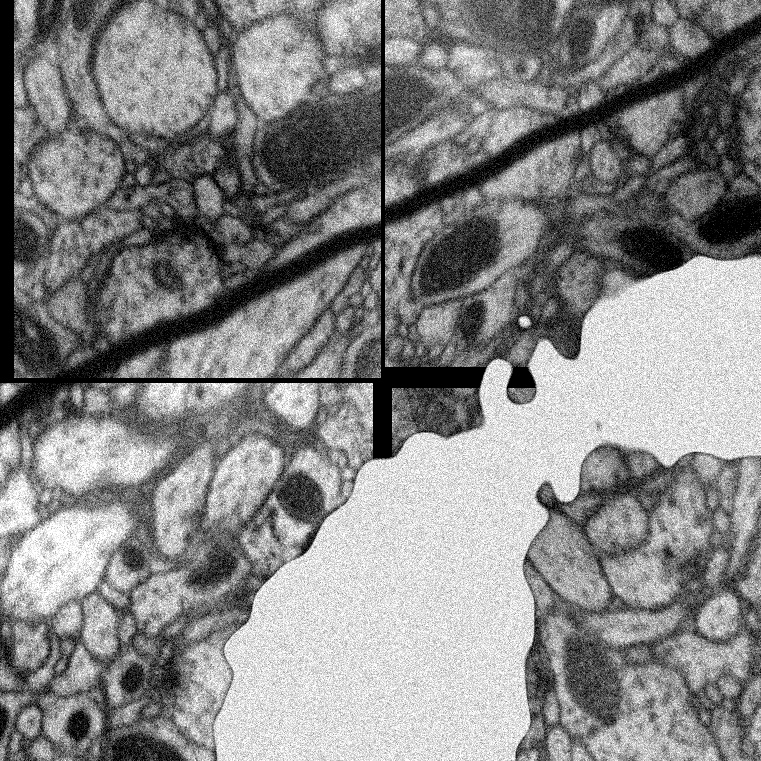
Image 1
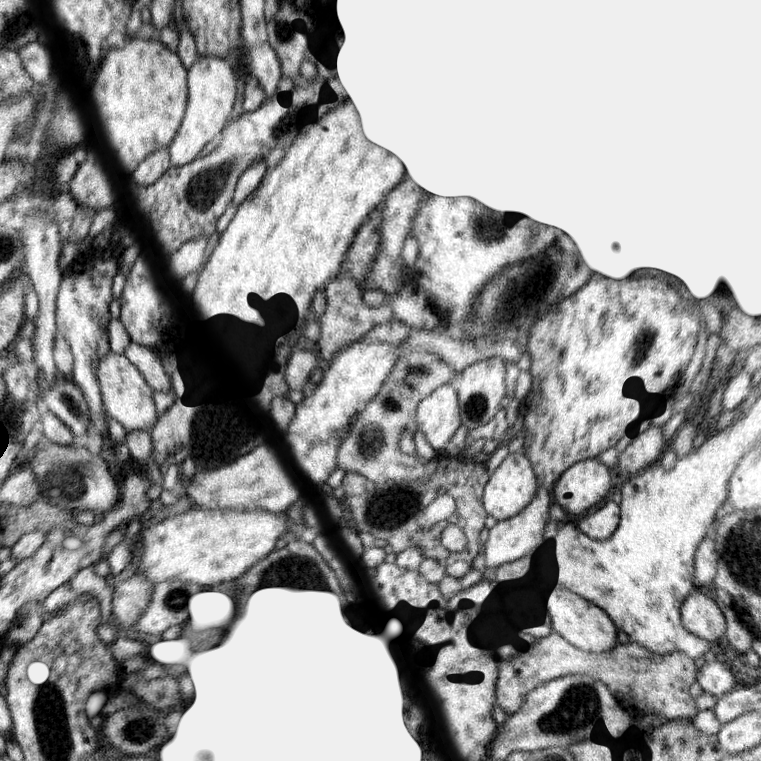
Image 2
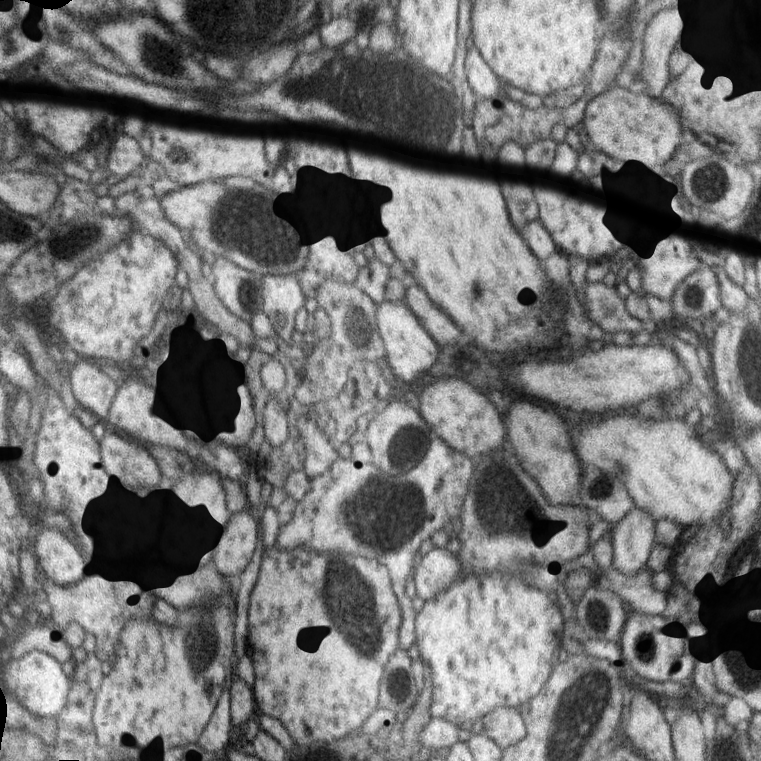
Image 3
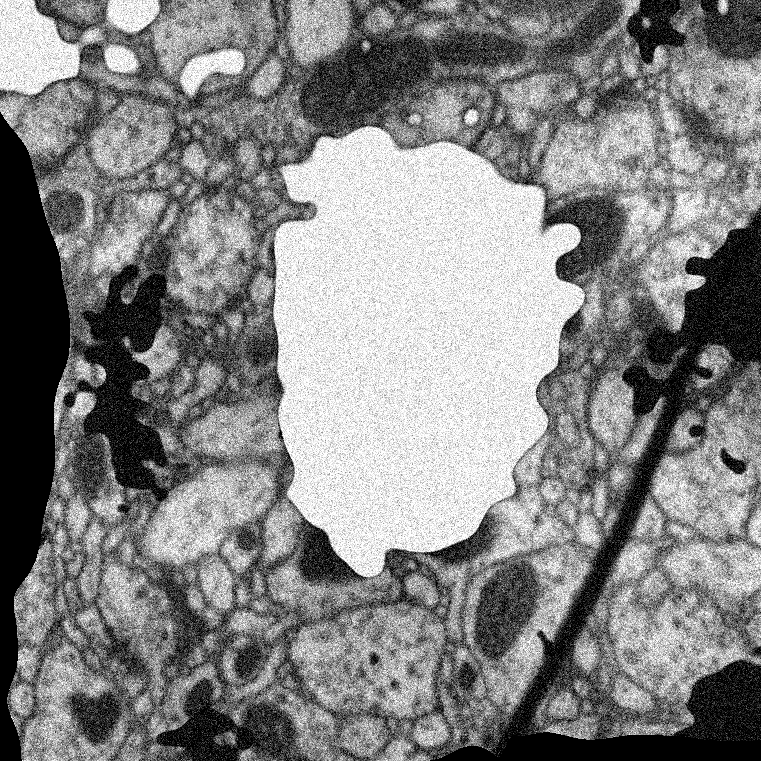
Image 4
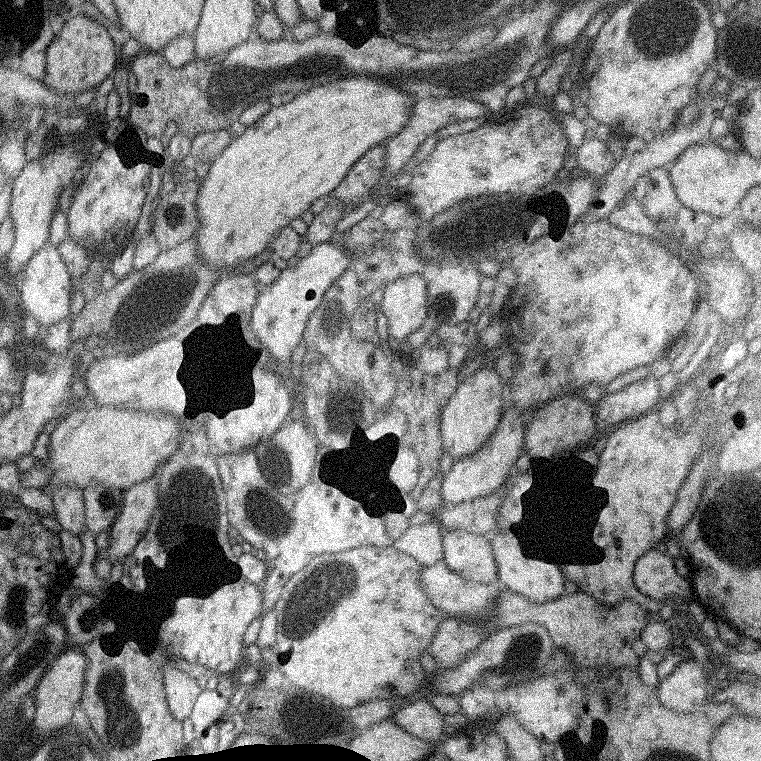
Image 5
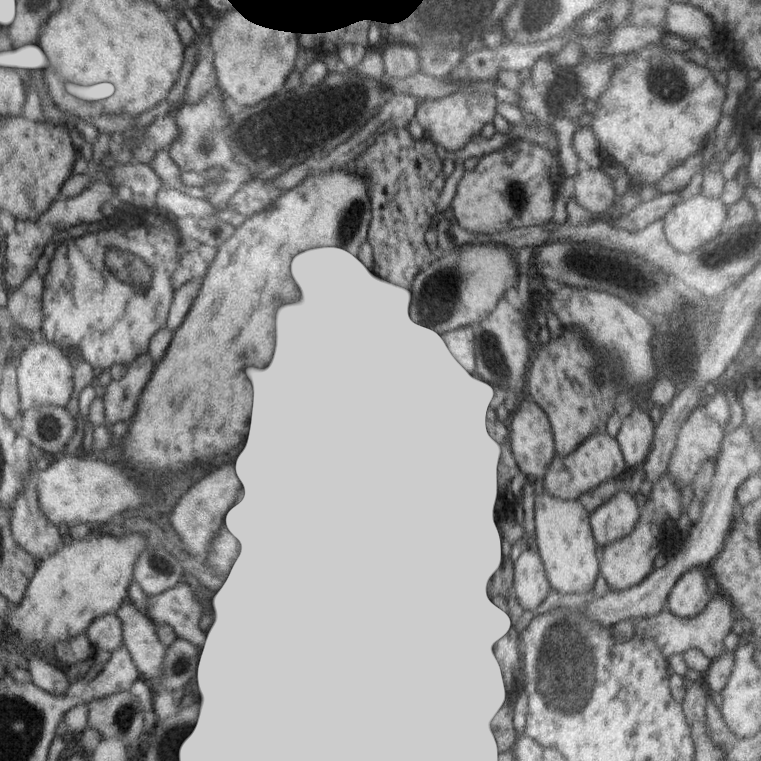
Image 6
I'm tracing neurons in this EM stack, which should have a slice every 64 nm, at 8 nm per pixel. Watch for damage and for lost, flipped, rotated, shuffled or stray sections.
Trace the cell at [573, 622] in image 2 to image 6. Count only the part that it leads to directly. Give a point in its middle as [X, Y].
[566, 538]

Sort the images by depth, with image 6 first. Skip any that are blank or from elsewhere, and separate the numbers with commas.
6, 1, 3, 4, 5, 2

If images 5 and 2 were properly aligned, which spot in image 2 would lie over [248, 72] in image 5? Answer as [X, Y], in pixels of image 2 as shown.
[238, 150]

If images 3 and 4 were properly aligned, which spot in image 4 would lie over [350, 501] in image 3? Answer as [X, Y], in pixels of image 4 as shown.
[503, 513]

